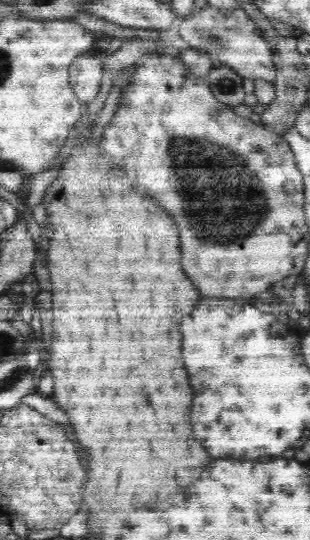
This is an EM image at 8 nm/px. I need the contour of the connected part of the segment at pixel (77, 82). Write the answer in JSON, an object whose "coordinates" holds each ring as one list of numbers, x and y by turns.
{"coordinates":[[85,54,78,55,68,67,69,83,80,101,90,103,96,99,100,91,102,67,100,60]]}

